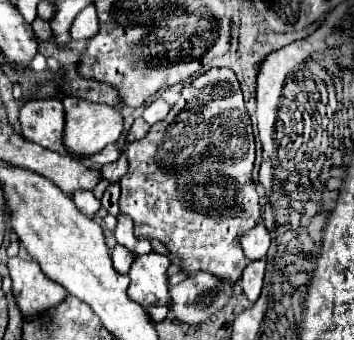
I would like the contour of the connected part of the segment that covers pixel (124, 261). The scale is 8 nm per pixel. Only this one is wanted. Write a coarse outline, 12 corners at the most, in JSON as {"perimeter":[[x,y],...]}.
{"perimeter":[[122,244],[114,246],[112,262],[120,274],[128,274],[136,252]]}

